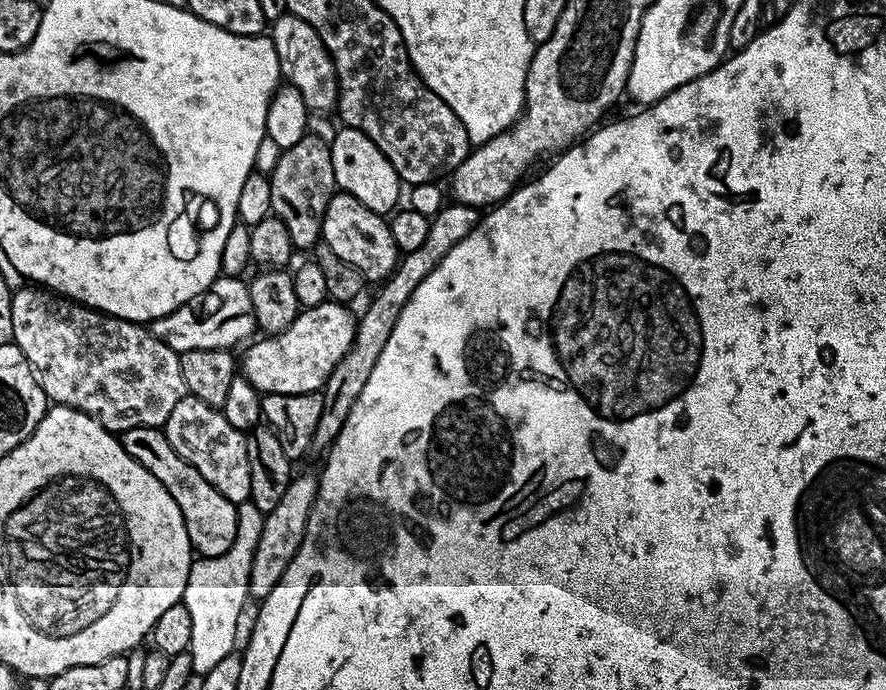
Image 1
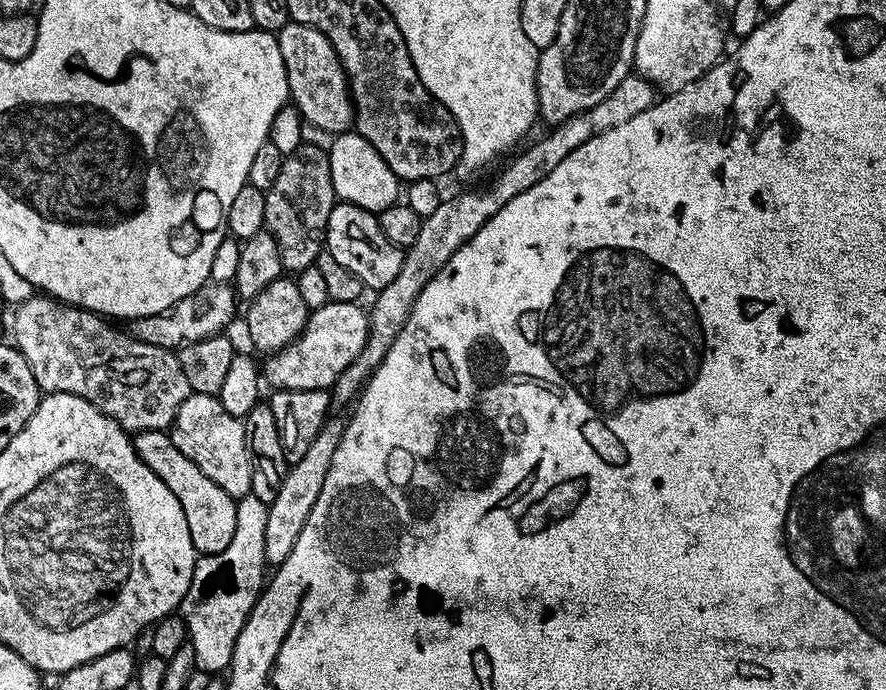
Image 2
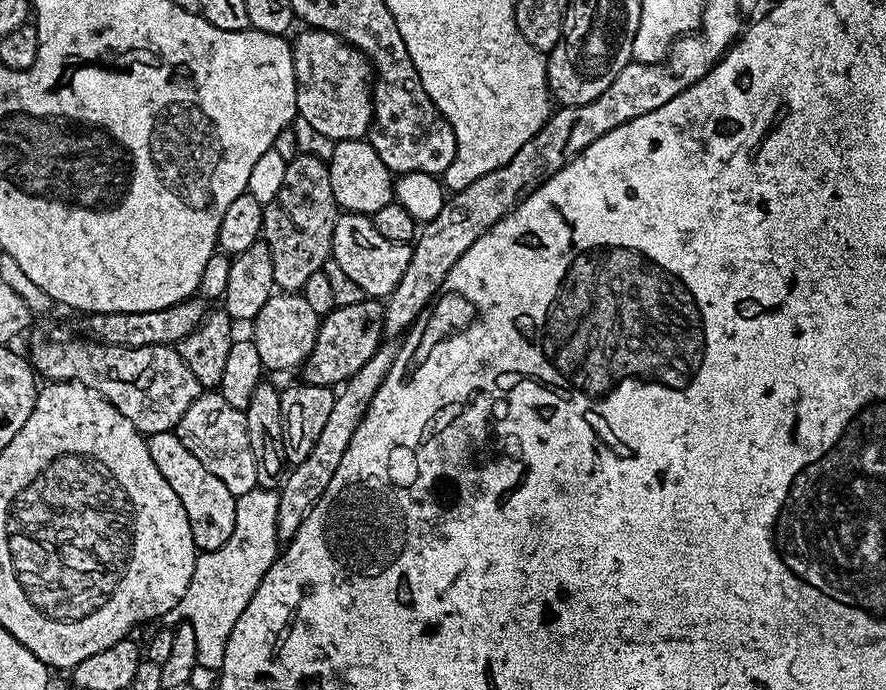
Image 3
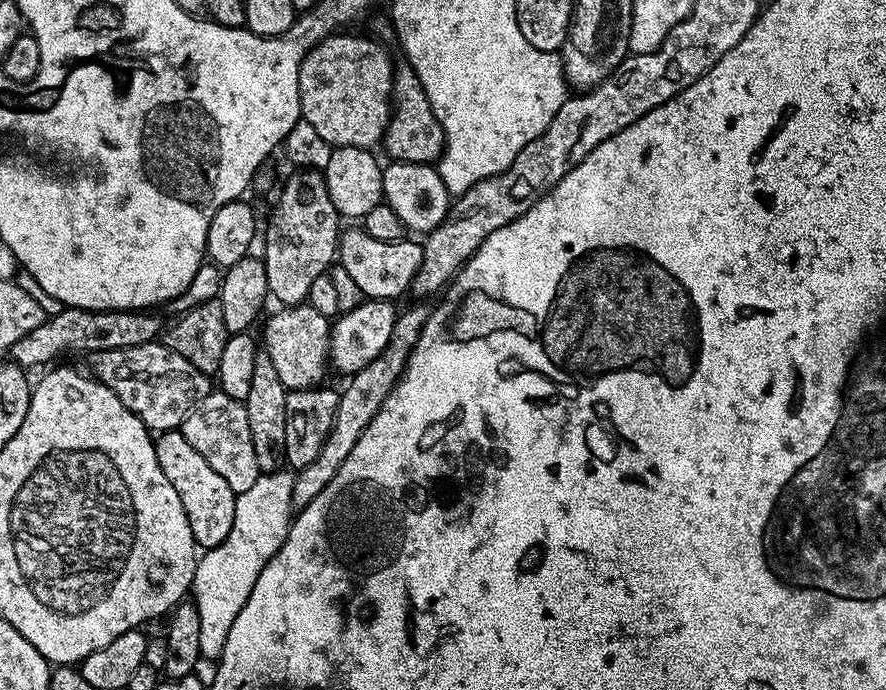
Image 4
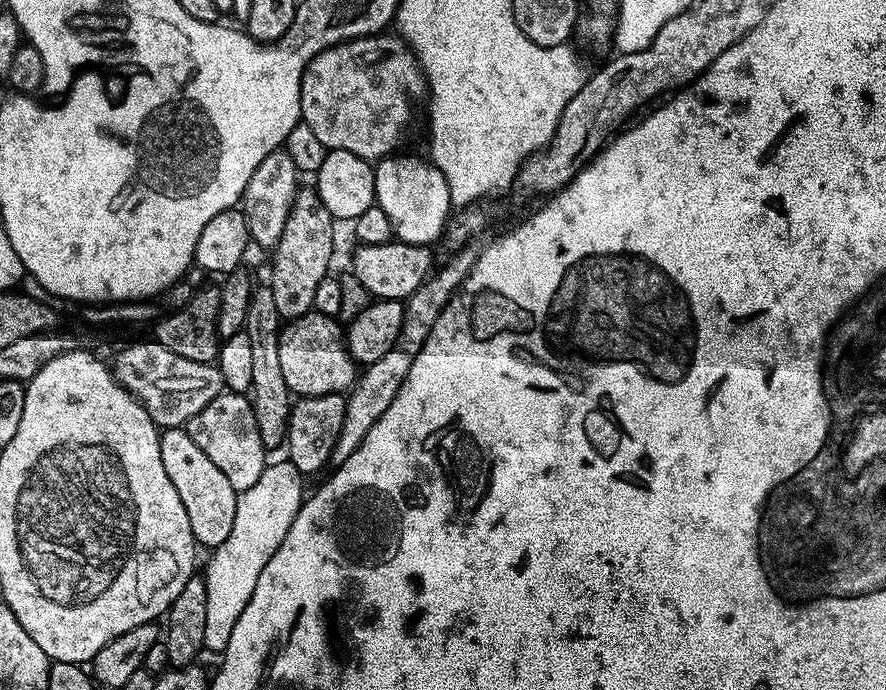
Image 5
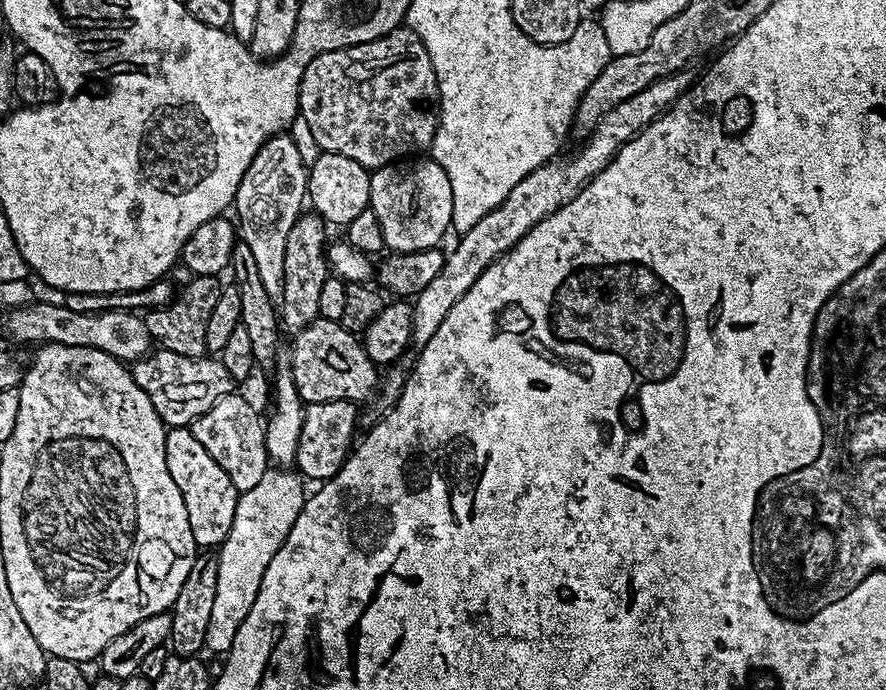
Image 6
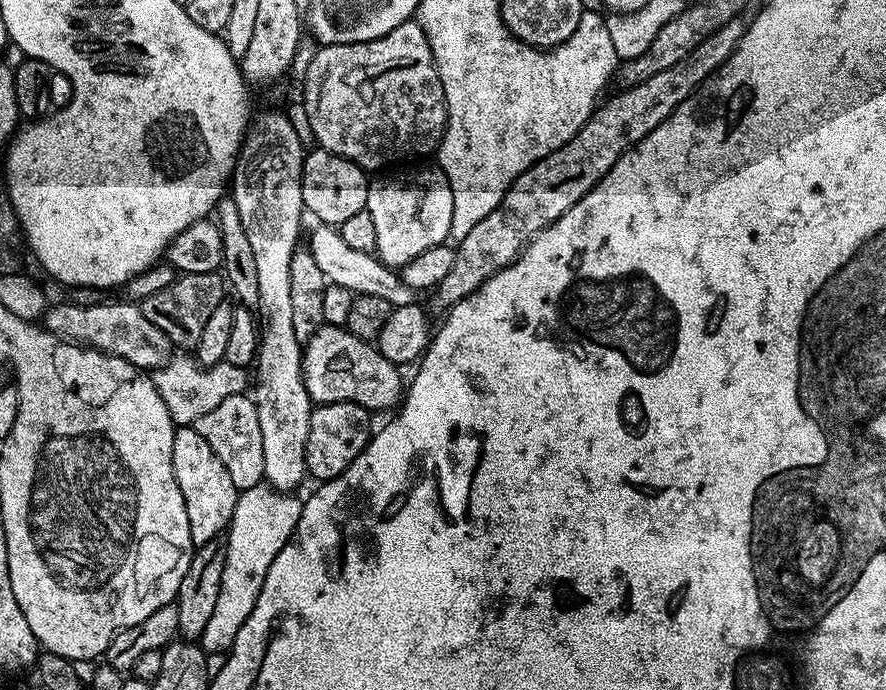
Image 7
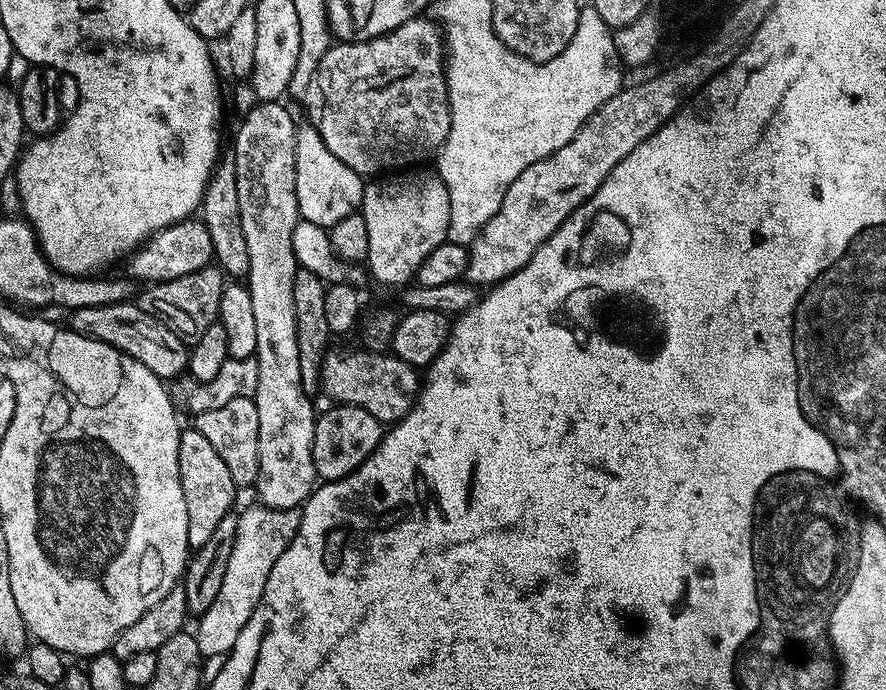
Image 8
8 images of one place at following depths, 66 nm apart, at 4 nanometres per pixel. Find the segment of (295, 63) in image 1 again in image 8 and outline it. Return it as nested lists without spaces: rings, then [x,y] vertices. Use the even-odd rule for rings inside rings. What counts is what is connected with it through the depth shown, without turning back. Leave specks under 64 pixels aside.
[[[417,18],[408,20],[402,26],[398,26],[393,32],[388,32],[384,36],[376,36],[373,40],[353,40],[351,42],[336,42],[328,49],[322,58],[320,68],[316,72],[316,82],[314,92],[316,105],[309,107],[306,112],[307,119],[322,134],[322,142],[350,170],[354,170],[361,178],[372,178],[377,174],[387,174],[393,170],[404,170],[409,166],[420,166],[423,160],[431,161],[439,153],[440,147],[446,142],[446,138],[452,129],[452,115],[450,114],[450,102],[448,101],[448,82],[444,73],[446,67],[446,48],[442,43],[442,32],[435,19]]]

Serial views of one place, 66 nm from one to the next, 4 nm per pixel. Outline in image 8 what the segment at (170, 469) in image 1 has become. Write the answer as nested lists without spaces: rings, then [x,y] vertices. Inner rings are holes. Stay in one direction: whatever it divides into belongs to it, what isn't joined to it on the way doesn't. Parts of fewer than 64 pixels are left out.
[[[188,426],[180,433],[178,442],[178,474],[182,482],[182,494],[186,498],[186,538],[189,549],[206,546],[210,533],[218,527],[218,522],[233,511],[238,486],[226,470],[226,462],[214,450],[214,445],[194,426]]]

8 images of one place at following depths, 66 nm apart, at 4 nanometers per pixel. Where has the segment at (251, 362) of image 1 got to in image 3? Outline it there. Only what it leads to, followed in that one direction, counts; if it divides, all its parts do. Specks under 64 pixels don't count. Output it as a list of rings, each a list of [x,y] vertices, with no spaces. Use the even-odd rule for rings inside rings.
[[[366,298],[354,306],[336,307],[320,321],[317,341],[302,365],[303,379],[310,384],[343,385],[344,381],[358,374],[370,358],[374,358],[384,339],[384,306],[379,299]]]

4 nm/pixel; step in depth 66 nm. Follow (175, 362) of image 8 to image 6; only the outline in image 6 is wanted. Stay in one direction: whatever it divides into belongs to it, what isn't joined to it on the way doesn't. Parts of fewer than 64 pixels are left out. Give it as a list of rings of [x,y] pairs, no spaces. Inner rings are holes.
[[[31,302],[11,309],[7,316],[8,332],[20,344],[82,346],[102,350],[121,362],[143,360],[149,355],[151,348],[148,347],[154,344],[143,319],[132,312],[79,312],[68,304],[52,306]]]

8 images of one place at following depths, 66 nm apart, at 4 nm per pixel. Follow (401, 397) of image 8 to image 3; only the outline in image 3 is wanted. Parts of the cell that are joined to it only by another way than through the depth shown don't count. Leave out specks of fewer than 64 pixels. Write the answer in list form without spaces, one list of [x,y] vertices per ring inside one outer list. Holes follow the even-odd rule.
[[[273,291],[272,297],[258,310],[256,319],[251,321],[250,338],[255,343],[258,358],[267,371],[299,369],[308,359],[310,351],[317,341],[321,317],[306,302],[300,292]]]

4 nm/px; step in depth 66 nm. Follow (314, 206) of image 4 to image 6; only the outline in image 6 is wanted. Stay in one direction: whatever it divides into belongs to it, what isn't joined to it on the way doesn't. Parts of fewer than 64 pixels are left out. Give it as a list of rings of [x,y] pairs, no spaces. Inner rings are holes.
[[[302,214],[286,238],[286,266],[282,278],[282,294],[278,301],[278,313],[283,331],[297,334],[310,326],[310,322],[321,319],[318,301],[322,286],[330,275],[324,240],[325,221],[315,214]]]

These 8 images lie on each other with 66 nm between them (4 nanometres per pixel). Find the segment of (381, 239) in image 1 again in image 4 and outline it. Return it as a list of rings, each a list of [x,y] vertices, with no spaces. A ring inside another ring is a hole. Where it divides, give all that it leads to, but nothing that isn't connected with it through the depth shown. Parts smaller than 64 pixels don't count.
[[[345,227],[340,234],[338,264],[350,273],[354,282],[358,282],[365,297],[396,302],[403,292],[407,293],[411,289],[414,274],[418,274],[418,266],[422,264],[423,249],[424,245],[419,239],[378,242],[378,238],[370,238],[370,234],[366,234],[363,227]]]

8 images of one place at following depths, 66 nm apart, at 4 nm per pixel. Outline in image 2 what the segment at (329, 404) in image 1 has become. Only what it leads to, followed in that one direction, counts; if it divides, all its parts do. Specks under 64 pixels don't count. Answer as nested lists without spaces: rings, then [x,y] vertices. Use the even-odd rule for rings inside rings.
[[[630,74],[622,78],[622,82],[618,82],[618,86],[614,86],[612,93],[602,98],[598,106],[577,116],[571,116],[562,124],[555,125],[549,131],[552,132],[549,136],[534,141],[525,152],[517,151],[515,153],[517,156],[485,188],[480,188],[477,192],[460,192],[449,200],[441,199],[436,205],[434,214],[423,217],[422,230],[418,230],[418,238],[414,238],[414,242],[404,253],[402,270],[398,270],[390,286],[379,289],[373,295],[376,297],[372,300],[372,308],[367,309],[366,346],[362,346],[358,358],[354,358],[354,362],[350,362],[350,366],[346,366],[346,370],[342,370],[342,374],[338,374],[338,378],[332,383],[331,407],[344,408],[348,403],[349,407],[357,399],[369,376],[382,362],[382,358],[390,354],[390,346],[394,346],[394,338],[398,338],[402,326],[406,326],[406,318],[410,318],[410,310],[418,294],[422,294],[426,282],[430,282],[430,278],[434,278],[434,274],[438,274],[438,270],[442,270],[442,266],[450,262],[454,253],[470,238],[474,238],[474,234],[478,234],[478,230],[482,230],[482,226],[486,226],[486,222],[490,222],[490,218],[494,218],[494,214],[498,214],[498,210],[502,210],[506,202],[516,200],[518,194],[542,182],[542,178],[546,178],[546,174],[550,174],[550,170],[554,170],[554,166],[558,166],[558,162],[562,162],[566,154],[578,150],[582,142],[606,130],[614,130],[614,126],[622,126],[622,122],[634,118],[634,114],[642,114],[642,110],[656,103],[657,99],[658,92],[653,84],[639,74]]]

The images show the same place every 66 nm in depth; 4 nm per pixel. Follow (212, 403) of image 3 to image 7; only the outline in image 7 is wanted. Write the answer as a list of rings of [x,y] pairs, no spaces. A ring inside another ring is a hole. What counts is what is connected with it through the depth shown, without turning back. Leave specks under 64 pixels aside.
[[[241,394],[226,398],[219,406],[214,406],[210,414],[202,414],[194,427],[202,438],[206,438],[210,450],[218,454],[222,466],[230,473],[237,490],[253,488],[264,480],[264,459],[262,458],[262,426],[258,426],[258,410],[251,395]]]

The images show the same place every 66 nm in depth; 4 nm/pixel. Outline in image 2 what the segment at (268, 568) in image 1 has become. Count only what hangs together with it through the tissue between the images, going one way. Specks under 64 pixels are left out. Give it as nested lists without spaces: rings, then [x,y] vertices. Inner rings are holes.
[[[343,419],[325,420],[314,442],[310,442],[306,454],[302,454],[302,458],[298,458],[298,462],[289,467],[286,478],[282,478],[278,498],[274,498],[274,502],[268,505],[266,514],[264,559],[269,565],[278,566],[286,562],[286,558],[290,558],[290,550],[294,550],[294,542],[298,542],[298,534],[302,534],[302,526],[306,526],[306,518],[310,518],[310,510],[314,510],[314,502],[318,502],[318,494],[322,494],[322,482],[326,482],[330,462],[334,462],[334,450],[338,450],[338,442],[342,442],[344,426]]]

